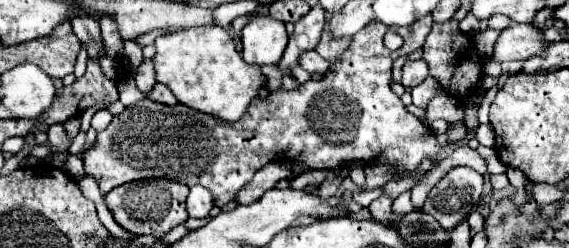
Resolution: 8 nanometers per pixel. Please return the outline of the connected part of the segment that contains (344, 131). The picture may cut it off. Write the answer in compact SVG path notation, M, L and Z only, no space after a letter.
M424 16L422 20L410 24L410 28L400 28L400 34L404 36L404 46L396 52L388 52L382 44L386 26L370 22L352 38L350 48L342 52L342 60L330 64L330 72L326 72L322 80L310 80L288 92L276 90L268 96L268 100L254 98L254 102L248 106L246 114L238 122L224 122L210 114L192 110L184 104L166 106L144 98L142 102L124 108L122 114L112 118L108 128L98 132L94 144L82 154L84 172L98 182L102 194L108 194L112 188L140 178L170 178L186 186L202 184L212 192L214 204L220 208L234 200L236 192L246 186L262 166L280 156L298 160L298 164L318 170L334 170L358 160L366 164L400 162L406 166L410 176L410 172L414 172L424 158L436 158L442 146L438 144L434 132L426 128L416 116L412 116L404 108L400 98L390 90L392 62L398 56L410 54L412 50L420 50L426 36L430 34L432 24L432 16Z

